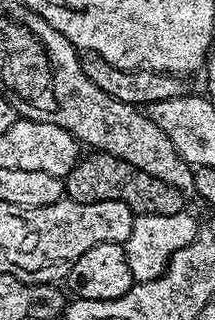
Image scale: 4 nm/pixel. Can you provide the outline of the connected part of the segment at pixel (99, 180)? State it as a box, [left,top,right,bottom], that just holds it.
[66,153,186,216]

